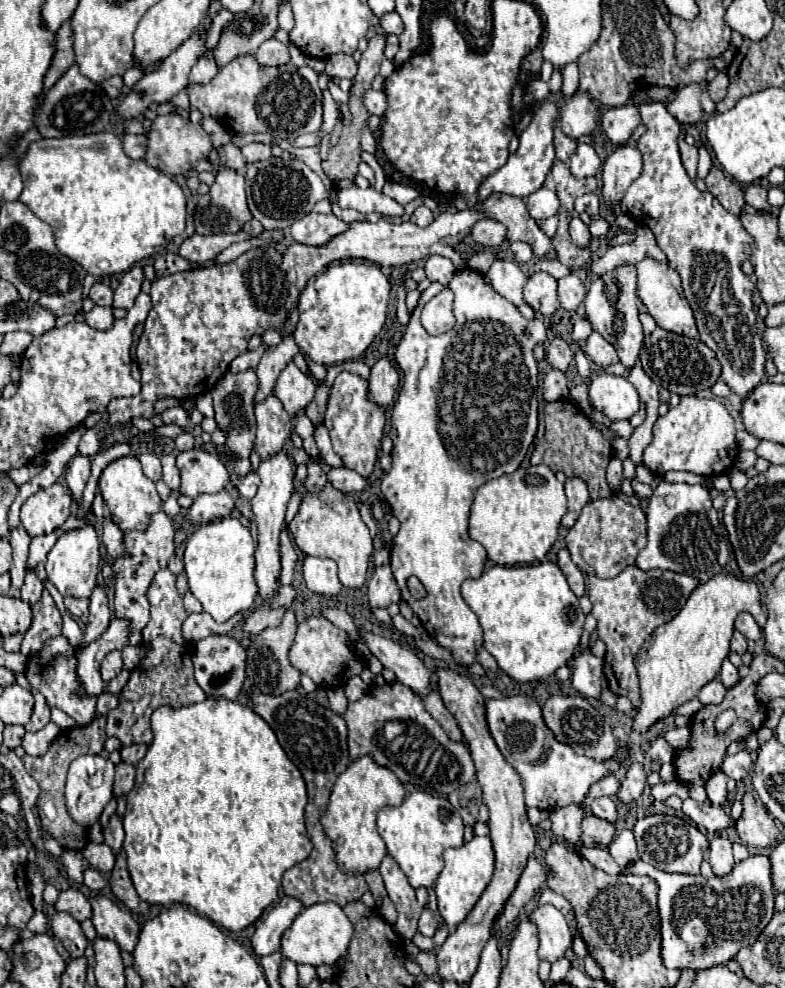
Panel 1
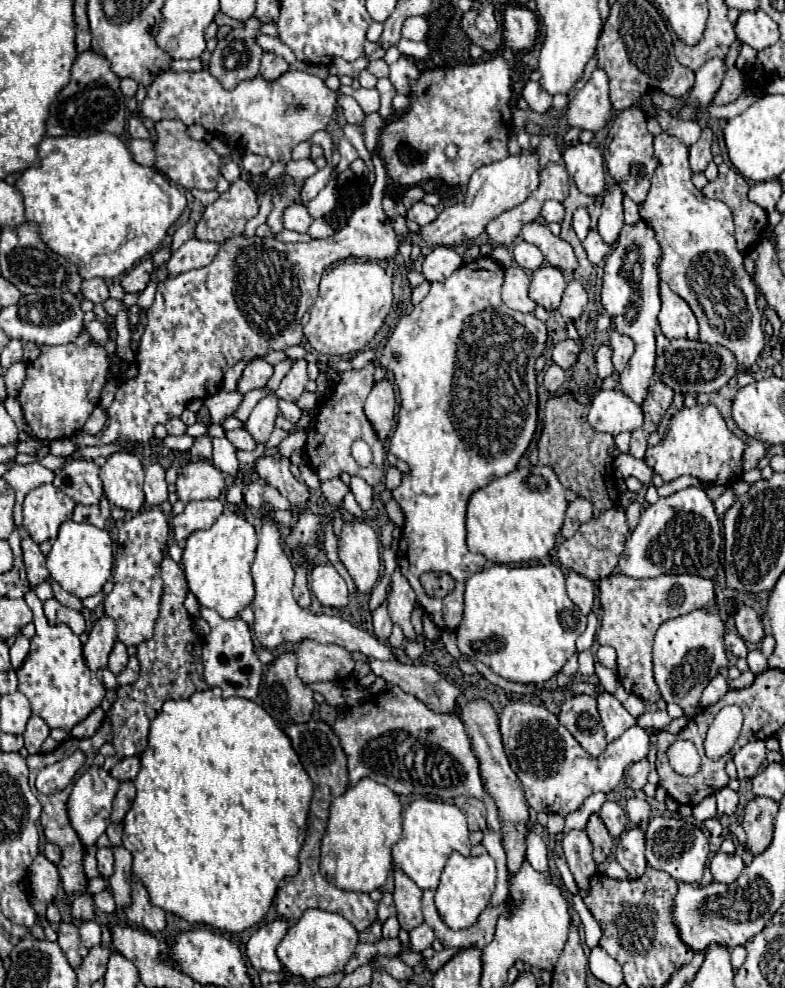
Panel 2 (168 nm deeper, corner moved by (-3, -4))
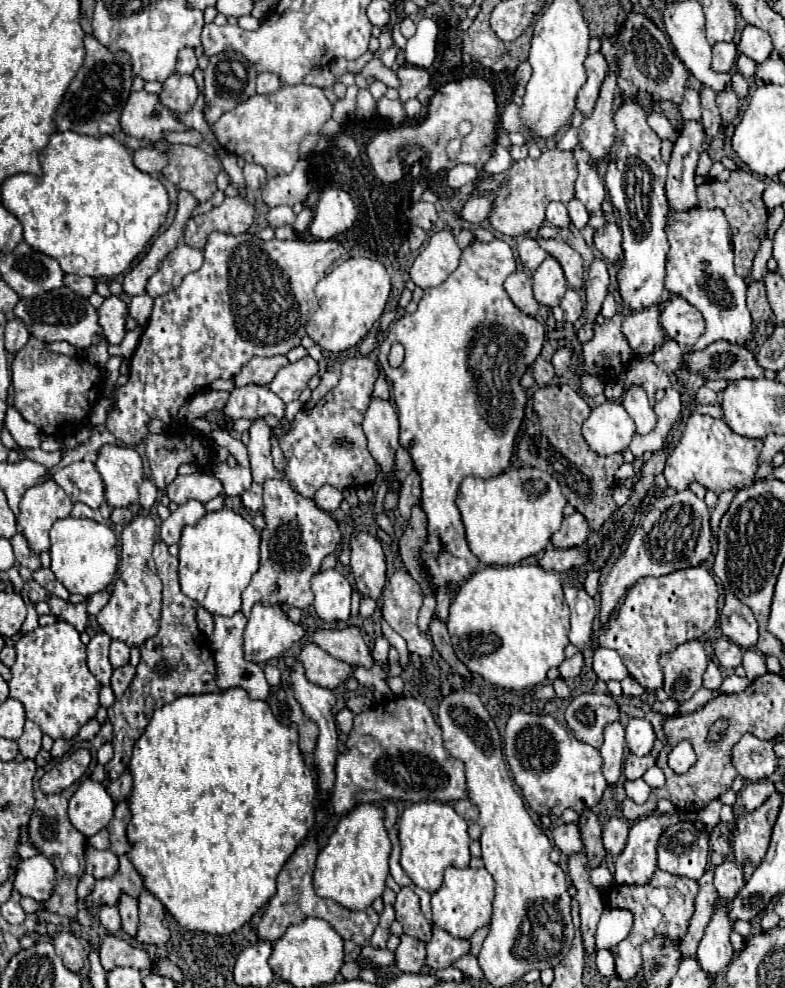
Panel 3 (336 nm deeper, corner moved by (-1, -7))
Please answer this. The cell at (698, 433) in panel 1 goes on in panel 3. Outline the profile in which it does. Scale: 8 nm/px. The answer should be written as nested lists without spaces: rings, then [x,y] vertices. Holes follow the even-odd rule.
[[[692,412],[682,432],[680,442],[670,452],[664,468],[664,478],[670,488],[684,490],[690,482],[698,482],[704,488],[722,494],[730,488],[750,486],[758,470],[758,454],[762,450],[762,440],[744,438],[730,430],[724,420]]]

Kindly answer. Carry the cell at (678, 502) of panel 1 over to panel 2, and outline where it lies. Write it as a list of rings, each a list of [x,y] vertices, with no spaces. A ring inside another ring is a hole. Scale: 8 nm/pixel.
[[[688,487],[650,505],[632,531],[620,555],[618,573],[634,579],[650,579],[666,573],[692,573],[714,579],[720,565],[722,533],[712,501],[702,487]]]

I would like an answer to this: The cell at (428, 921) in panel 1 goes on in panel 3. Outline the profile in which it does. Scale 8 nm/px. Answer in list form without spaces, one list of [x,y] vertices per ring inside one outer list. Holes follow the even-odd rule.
[[[402,934],[400,946],[396,948],[396,968],[400,972],[420,972],[426,960],[426,944],[414,940],[414,936]]]

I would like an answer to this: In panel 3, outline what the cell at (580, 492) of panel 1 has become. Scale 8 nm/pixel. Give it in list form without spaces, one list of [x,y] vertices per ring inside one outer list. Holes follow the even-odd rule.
[[[572,512],[570,516],[564,518],[562,528],[554,532],[552,544],[556,548],[574,548],[584,544],[588,534],[590,534],[590,526],[586,524],[586,518],[580,512]]]

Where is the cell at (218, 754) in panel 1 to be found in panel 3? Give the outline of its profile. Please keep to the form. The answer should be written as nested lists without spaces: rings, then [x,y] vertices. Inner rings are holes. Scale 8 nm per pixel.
[[[232,688],[226,692],[216,694],[198,694],[198,696],[180,696],[170,704],[164,704],[158,708],[146,728],[146,732],[140,736],[140,740],[134,746],[134,754],[130,760],[130,774],[134,778],[130,812],[132,820],[128,824],[126,836],[130,842],[130,850],[126,852],[128,860],[134,864],[138,874],[144,880],[146,890],[150,890],[164,906],[166,910],[178,920],[180,926],[188,930],[208,932],[208,934],[230,934],[234,930],[240,930],[258,910],[274,896],[276,892],[276,876],[280,874],[286,860],[294,854],[296,846],[308,836],[308,832],[314,828],[316,820],[316,776],[306,766],[304,756],[298,748],[298,732],[294,726],[282,726],[274,714],[270,712],[268,704],[262,700],[250,700],[248,694],[240,688]]]

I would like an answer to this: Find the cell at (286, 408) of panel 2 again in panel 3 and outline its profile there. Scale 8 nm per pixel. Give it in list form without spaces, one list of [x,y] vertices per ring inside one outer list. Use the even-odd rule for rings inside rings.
[[[248,384],[232,390],[230,400],[226,402],[226,408],[222,412],[226,420],[234,422],[238,418],[256,420],[268,414],[276,418],[284,418],[284,410],[286,410],[286,404],[274,392],[270,392],[268,386]]]

